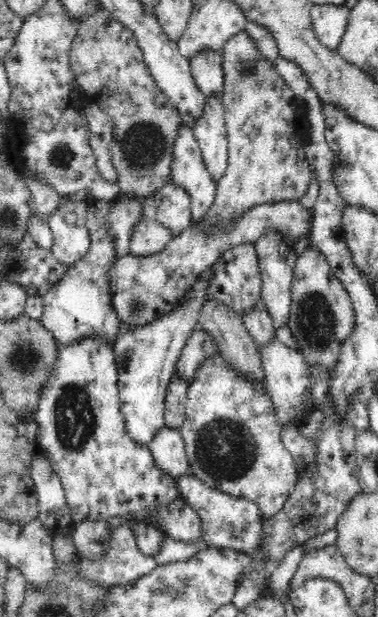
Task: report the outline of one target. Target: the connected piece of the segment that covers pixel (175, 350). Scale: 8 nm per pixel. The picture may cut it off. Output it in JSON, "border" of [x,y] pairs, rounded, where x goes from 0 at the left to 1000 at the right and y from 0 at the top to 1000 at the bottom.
{"border":[[[561,433],[526,447],[474,494],[442,502],[394,527],[328,536],[296,559],[312,601],[317,661],[331,677],[336,700],[352,713],[389,726],[397,724],[415,697],[437,687],[439,634],[455,608],[466,603],[481,566],[524,527],[532,501],[548,486],[542,475],[558,446],[563,446]]]}

